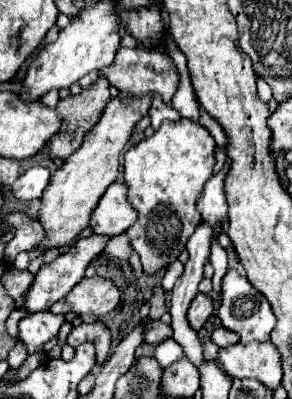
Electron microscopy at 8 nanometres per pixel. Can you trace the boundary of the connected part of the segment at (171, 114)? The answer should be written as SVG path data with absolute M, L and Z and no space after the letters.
M153 96L153 104L151 104L151 110L149 110L149 116L151 116L153 130L157 130L163 120L181 120L181 114L173 106L169 106L169 104L165 106L159 96Z

